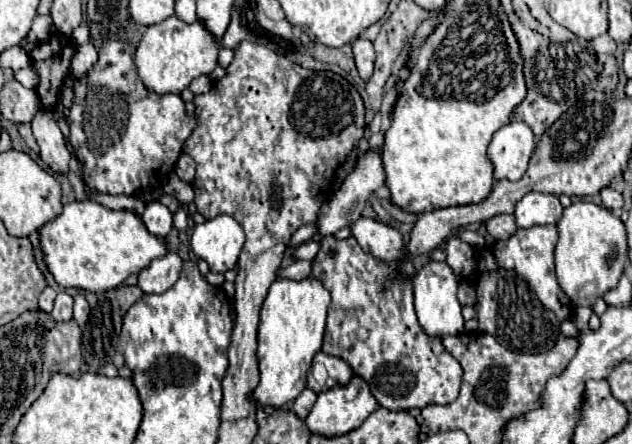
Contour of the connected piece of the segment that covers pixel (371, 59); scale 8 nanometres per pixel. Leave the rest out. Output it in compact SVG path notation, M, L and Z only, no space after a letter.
M355 39L353 41L353 55L355 55L355 65L363 81L367 81L373 73L373 63L375 63L375 49L373 43L367 39Z

